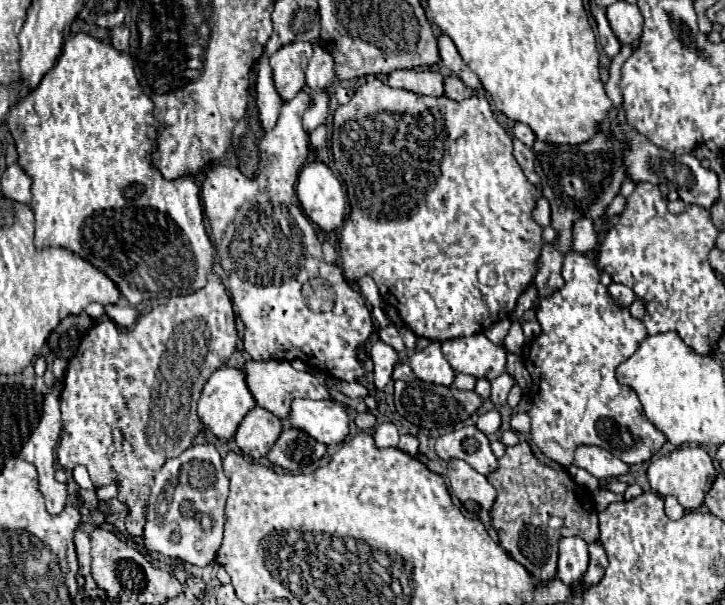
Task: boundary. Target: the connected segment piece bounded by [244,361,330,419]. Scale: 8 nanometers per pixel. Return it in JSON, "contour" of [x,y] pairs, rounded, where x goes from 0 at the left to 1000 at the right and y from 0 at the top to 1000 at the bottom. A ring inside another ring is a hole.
{"contour":[[[345,597],[337,603],[339,633],[353,660],[353,666],[386,693],[397,693],[400,666],[406,660],[455,660],[450,636],[444,636],[430,617],[408,613],[400,597]]]}

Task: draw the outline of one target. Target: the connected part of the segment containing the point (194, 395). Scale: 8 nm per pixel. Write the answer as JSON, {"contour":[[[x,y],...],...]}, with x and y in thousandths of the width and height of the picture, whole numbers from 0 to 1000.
{"contour":[[[290,451],[284,474],[254,491],[237,491],[232,504],[221,504],[196,521],[182,544],[166,544],[157,531],[143,524],[116,554],[110,577],[97,593],[86,643],[88,709],[80,739],[80,762],[88,775],[116,769],[132,805],[157,795],[163,798],[163,825],[179,841],[174,858],[179,884],[196,884],[201,828],[207,805],[212,802],[212,782],[234,755],[257,745],[279,712],[279,699],[270,683],[273,656],[287,623],[301,607],[312,603],[326,570],[328,547],[320,498],[303,458]]]}

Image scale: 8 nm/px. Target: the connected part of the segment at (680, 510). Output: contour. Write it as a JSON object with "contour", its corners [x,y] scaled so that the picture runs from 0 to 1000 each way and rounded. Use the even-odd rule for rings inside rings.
{"contour":[[[919,821],[916,828],[919,828],[919,851],[921,851],[924,858],[938,858],[938,855],[946,848],[946,841],[935,831],[932,821]]]}

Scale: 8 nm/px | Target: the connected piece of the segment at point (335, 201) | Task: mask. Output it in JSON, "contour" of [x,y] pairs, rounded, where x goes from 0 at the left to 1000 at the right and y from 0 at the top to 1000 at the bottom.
{"contour":[[[441,266],[419,273],[408,319],[419,352],[447,382],[472,375],[477,359],[477,322],[463,289]]]}

